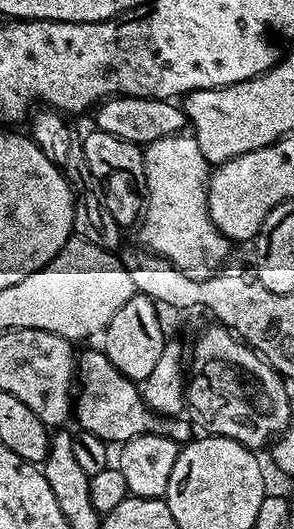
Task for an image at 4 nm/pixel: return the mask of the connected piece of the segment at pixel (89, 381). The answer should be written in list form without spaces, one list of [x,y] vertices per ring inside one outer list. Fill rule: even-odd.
[[[101,348],[86,349],[76,357],[76,384],[78,383],[78,397],[76,393],[77,428],[83,433],[96,435],[107,443],[125,443],[134,437],[141,437],[144,433],[161,433],[164,437],[171,437],[176,442],[185,443],[191,440],[191,422],[178,421],[182,419],[167,419],[151,411],[140,392],[139,386],[129,381],[115,365],[108,360]]]

